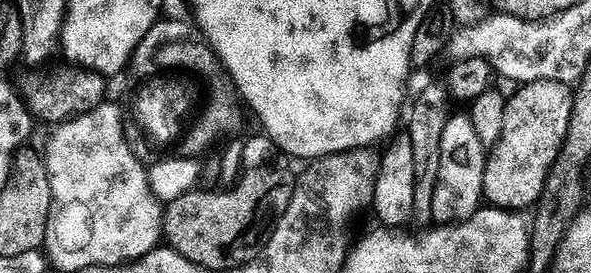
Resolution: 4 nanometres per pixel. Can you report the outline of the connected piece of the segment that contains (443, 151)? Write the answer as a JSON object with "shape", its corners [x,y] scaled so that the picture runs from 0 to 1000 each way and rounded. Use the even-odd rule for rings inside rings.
{"shape":[[[790,418],[760,421],[748,462],[748,498],[741,520],[741,623],[731,711],[733,810],[763,821],[766,806],[788,802],[797,777],[814,758],[821,582],[822,549],[816,520],[809,520],[809,491],[802,491],[802,447],[795,447]]]}

